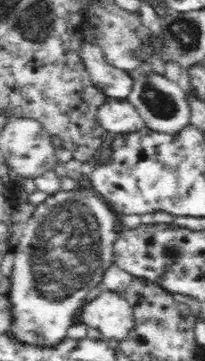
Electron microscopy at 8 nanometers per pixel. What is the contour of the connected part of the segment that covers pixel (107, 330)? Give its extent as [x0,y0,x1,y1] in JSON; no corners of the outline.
[77,289,134,343]

